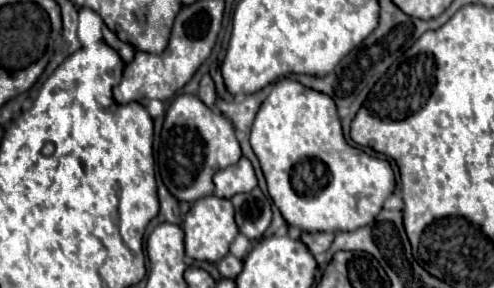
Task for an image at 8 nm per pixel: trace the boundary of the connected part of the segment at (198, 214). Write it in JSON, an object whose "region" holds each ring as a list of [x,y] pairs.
{"region":[[[213,194],[207,198],[199,198],[197,202],[191,204],[191,210],[185,216],[183,232],[185,232],[185,254],[189,258],[217,264],[221,258],[227,256],[229,246],[231,246],[233,238],[237,236],[231,202],[223,200],[223,198],[215,198]]]}

